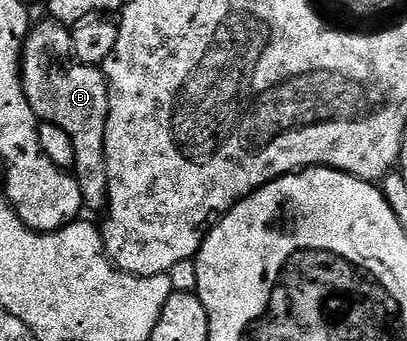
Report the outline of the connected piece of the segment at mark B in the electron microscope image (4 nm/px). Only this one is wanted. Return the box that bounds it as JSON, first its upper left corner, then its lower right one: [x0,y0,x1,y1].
[21,27,107,211]

